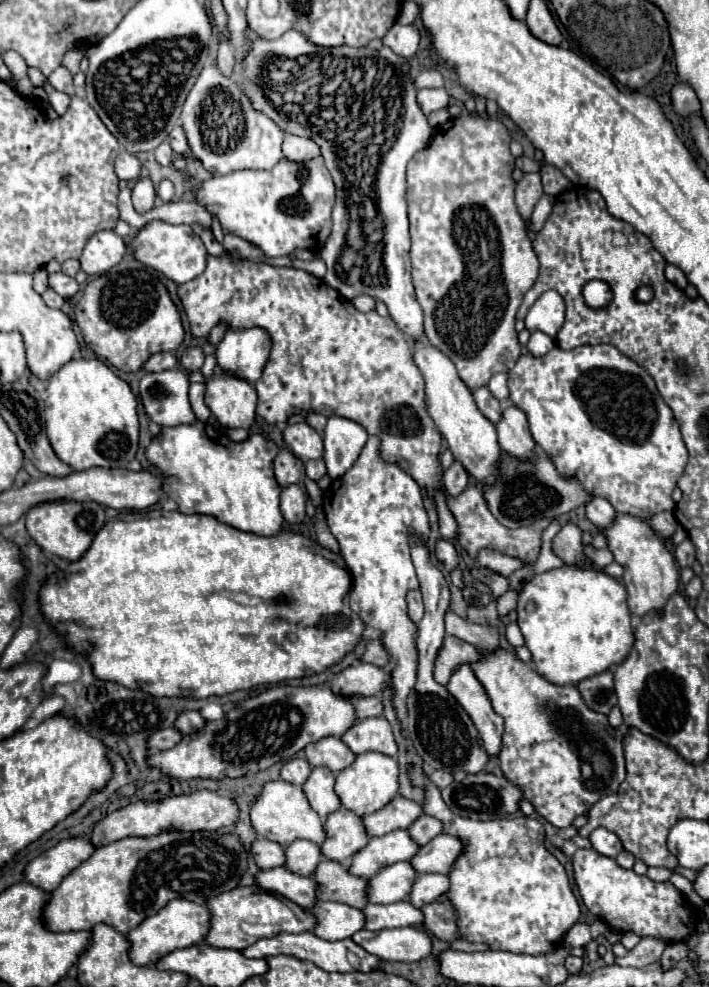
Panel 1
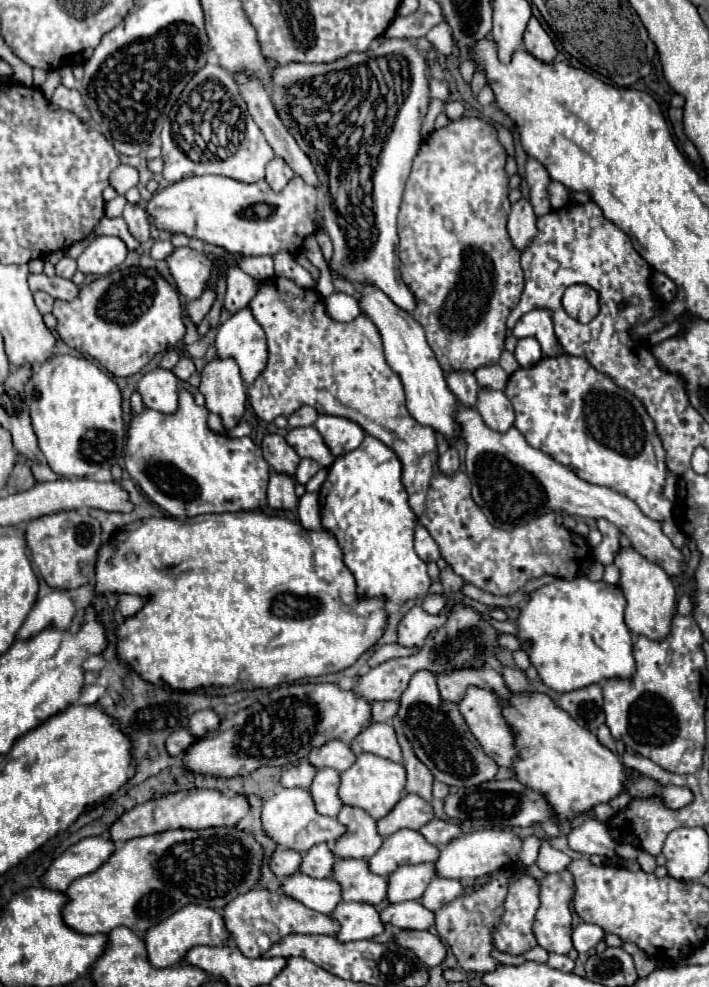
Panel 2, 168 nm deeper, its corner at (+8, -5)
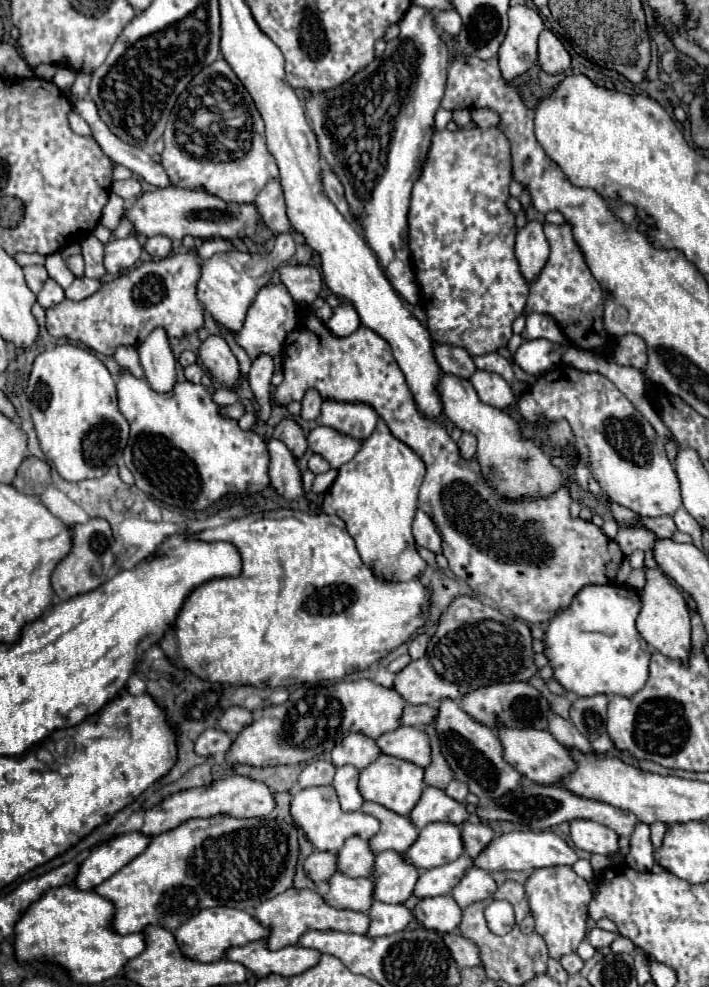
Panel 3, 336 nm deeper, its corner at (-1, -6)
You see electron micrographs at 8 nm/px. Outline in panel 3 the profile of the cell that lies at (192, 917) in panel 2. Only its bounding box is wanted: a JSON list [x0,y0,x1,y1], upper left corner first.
[175,906,269,962]

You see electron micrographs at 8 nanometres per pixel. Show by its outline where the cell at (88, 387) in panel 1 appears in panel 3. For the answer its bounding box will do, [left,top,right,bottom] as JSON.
[27,344,129,482]

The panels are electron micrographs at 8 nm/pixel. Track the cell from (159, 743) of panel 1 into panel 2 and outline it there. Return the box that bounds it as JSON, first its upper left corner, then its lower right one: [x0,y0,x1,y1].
[166,731,196,759]

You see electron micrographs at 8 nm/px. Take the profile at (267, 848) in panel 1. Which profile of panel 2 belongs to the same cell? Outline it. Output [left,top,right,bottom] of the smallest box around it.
[272,849,302,877]

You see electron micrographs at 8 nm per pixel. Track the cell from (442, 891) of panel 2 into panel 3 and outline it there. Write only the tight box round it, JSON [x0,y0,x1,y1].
[451,868,497,908]

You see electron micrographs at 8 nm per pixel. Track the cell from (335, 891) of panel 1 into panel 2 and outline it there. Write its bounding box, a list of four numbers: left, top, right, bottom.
[334,859,388,905]

